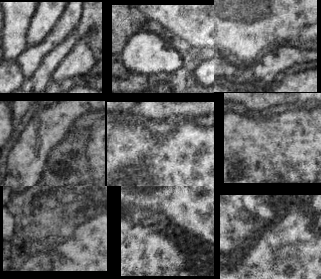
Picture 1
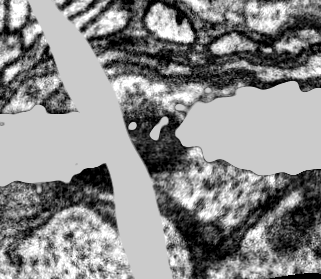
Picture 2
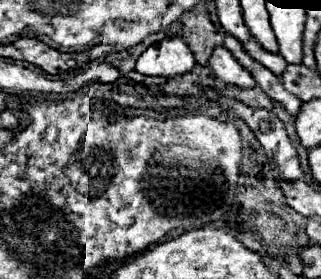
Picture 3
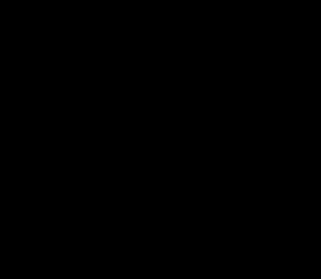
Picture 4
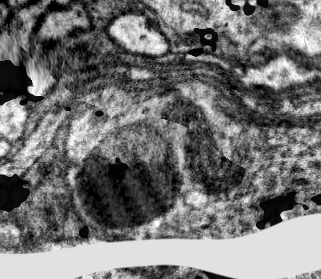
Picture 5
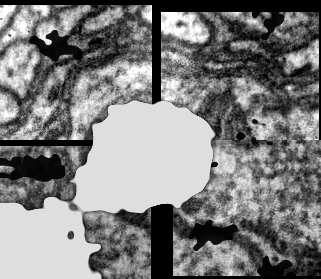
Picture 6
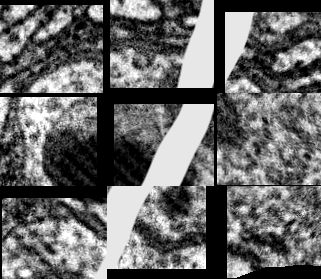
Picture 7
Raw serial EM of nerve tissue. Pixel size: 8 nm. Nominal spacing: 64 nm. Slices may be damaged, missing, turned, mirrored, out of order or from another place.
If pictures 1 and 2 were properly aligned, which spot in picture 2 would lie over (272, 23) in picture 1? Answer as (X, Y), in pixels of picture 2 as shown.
(294, 0)

